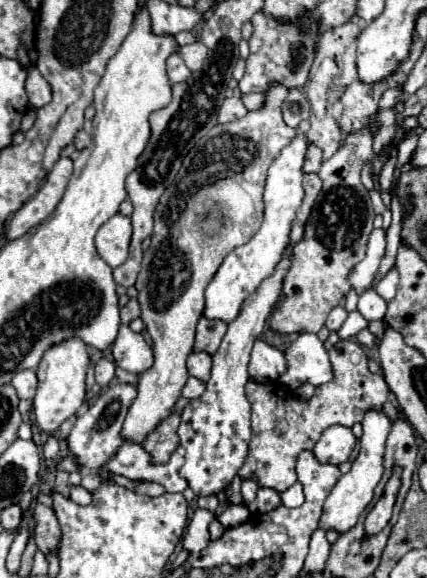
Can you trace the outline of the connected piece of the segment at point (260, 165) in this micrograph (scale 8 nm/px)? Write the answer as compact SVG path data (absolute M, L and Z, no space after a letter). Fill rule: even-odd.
M273 81L267 89L267 97L261 109L249 111L243 119L215 125L197 147L193 147L187 157L183 159L183 167L175 177L175 183L167 187L163 193L157 209L155 209L155 229L151 235L151 249L143 253L141 273L137 277L137 301L141 305L141 319L145 323L145 329L153 341L153 355L155 363L149 371L139 375L137 391L139 395L133 399L127 419L121 429L121 437L125 441L143 445L143 441L155 431L155 427L167 419L173 411L173 405L181 397L181 389L187 381L187 355L193 349L195 343L195 327L199 317L203 315L205 307L205 287L217 273L221 261L227 253L231 253L237 245L247 243L263 221L263 187L269 165L275 161L275 157L283 151L285 145L297 135L297 131L283 121L281 103L287 99L289 89L281 83Z

